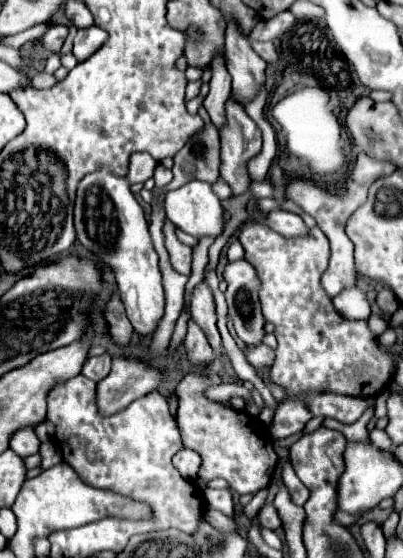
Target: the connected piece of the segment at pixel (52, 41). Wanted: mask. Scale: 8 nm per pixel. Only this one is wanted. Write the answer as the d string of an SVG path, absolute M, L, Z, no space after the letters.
M56 24L52 26L44 36L42 36L42 48L48 50L48 52L60 52L62 44L64 44L64 38L68 36L68 28L62 26L62 24Z

